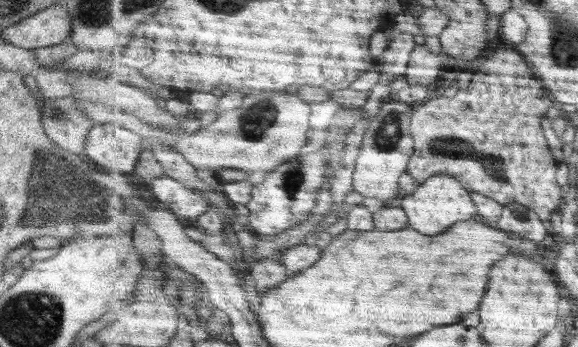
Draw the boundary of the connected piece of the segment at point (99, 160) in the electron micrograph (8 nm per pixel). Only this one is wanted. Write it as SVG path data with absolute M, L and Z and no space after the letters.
M96 124L85 139L85 155L105 171L131 173L141 159L143 139L123 125Z

